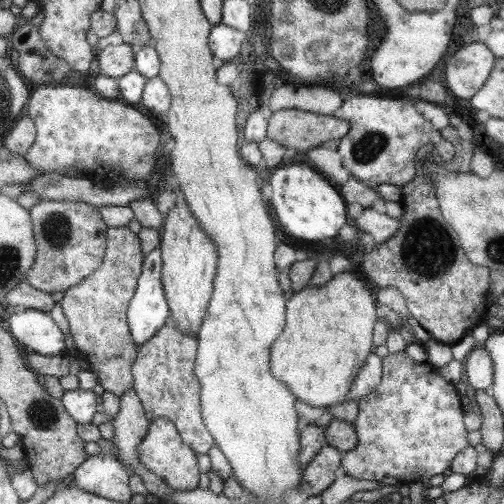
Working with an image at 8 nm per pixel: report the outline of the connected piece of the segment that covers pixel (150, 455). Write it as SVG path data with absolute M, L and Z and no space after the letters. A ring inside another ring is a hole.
M161 417L151 422L146 437L138 444L137 454L140 463L155 476L162 478L168 487L174 490L192 490L198 486L198 476L201 472L198 454L182 440L174 422L169 419Z

